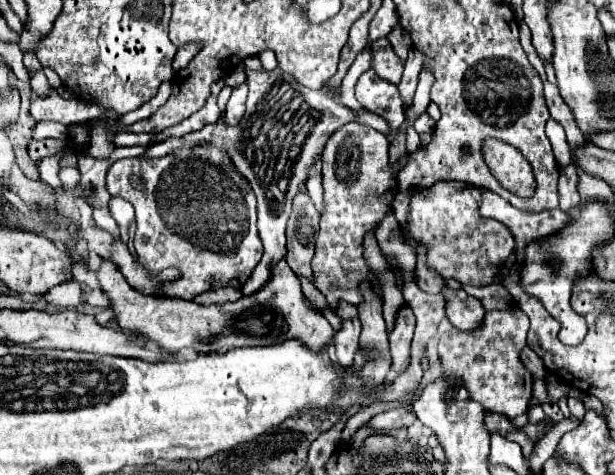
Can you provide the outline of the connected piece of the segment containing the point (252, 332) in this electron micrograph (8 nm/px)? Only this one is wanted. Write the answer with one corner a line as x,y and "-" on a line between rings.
283,259
273,269
273,279
265,289
255,293
253,297
241,297
239,301
225,305
197,305
195,301
183,299
161,299
161,297
145,297
125,283
121,271
111,263
103,261
97,273
103,291
111,299
111,309
117,313
117,323
123,331
137,331
139,335
147,335
147,339
155,341
163,349
179,351
191,347
195,351
215,351
225,353
225,349
233,347
261,347
275,345
287,339
301,339
315,353
333,341
335,329
329,321
315,309
311,309
301,293
299,279
289,269

